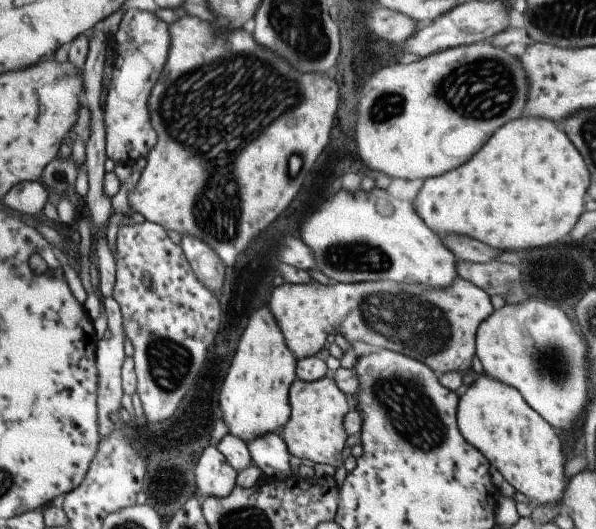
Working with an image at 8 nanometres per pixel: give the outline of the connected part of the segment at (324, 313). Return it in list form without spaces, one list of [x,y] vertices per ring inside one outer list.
[[[459,276],[453,278],[447,288],[439,290],[433,290],[425,284],[373,281],[322,285],[312,279],[309,284],[282,283],[273,289],[268,306],[275,324],[278,324],[283,334],[287,350],[296,360],[317,354],[324,347],[326,334],[334,336],[337,333],[341,334],[349,346],[359,341],[379,346],[419,360],[438,376],[444,372],[459,372],[465,373],[467,380],[473,376],[473,372],[467,373],[467,370],[471,369],[471,360],[475,355],[476,330],[494,310],[483,289]]]

